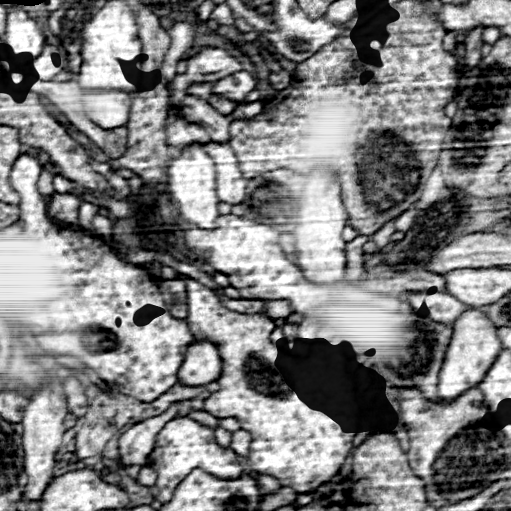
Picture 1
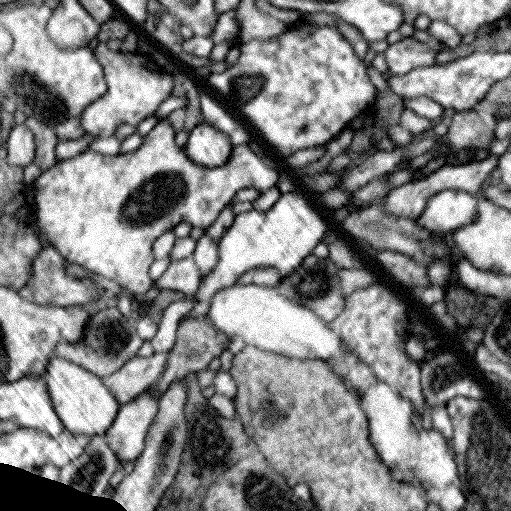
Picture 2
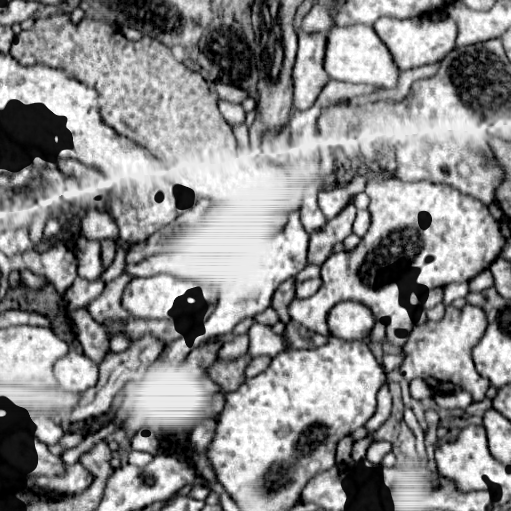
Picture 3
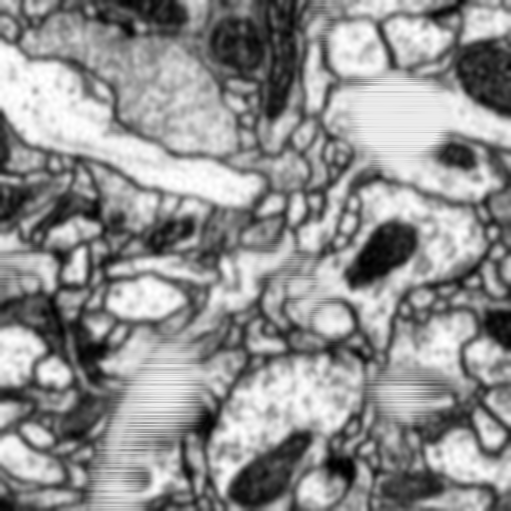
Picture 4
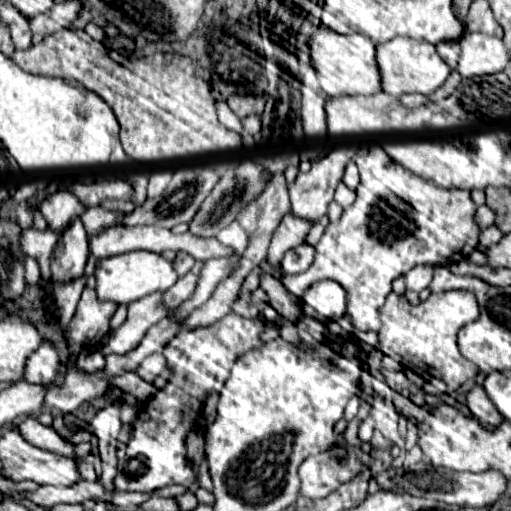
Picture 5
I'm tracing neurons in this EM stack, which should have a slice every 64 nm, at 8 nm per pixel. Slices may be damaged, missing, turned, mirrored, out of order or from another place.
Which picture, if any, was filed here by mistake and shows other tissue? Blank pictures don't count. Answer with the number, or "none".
none

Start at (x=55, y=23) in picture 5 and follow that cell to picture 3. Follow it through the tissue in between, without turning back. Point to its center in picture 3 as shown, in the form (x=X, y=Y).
(x=19, y=10)

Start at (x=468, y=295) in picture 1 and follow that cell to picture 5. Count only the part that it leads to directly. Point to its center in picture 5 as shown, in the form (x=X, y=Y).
(x=314, y=122)

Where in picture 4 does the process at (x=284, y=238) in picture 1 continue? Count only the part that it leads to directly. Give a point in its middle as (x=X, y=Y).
(x=264, y=234)

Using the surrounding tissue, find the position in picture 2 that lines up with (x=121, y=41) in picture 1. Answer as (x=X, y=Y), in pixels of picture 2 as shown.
(x=495, y=251)

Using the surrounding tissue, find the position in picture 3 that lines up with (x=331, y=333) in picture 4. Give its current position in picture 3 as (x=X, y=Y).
(x=342, y=331)

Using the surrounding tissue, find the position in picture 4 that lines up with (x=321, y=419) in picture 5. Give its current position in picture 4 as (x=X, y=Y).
(x=323, y=431)

